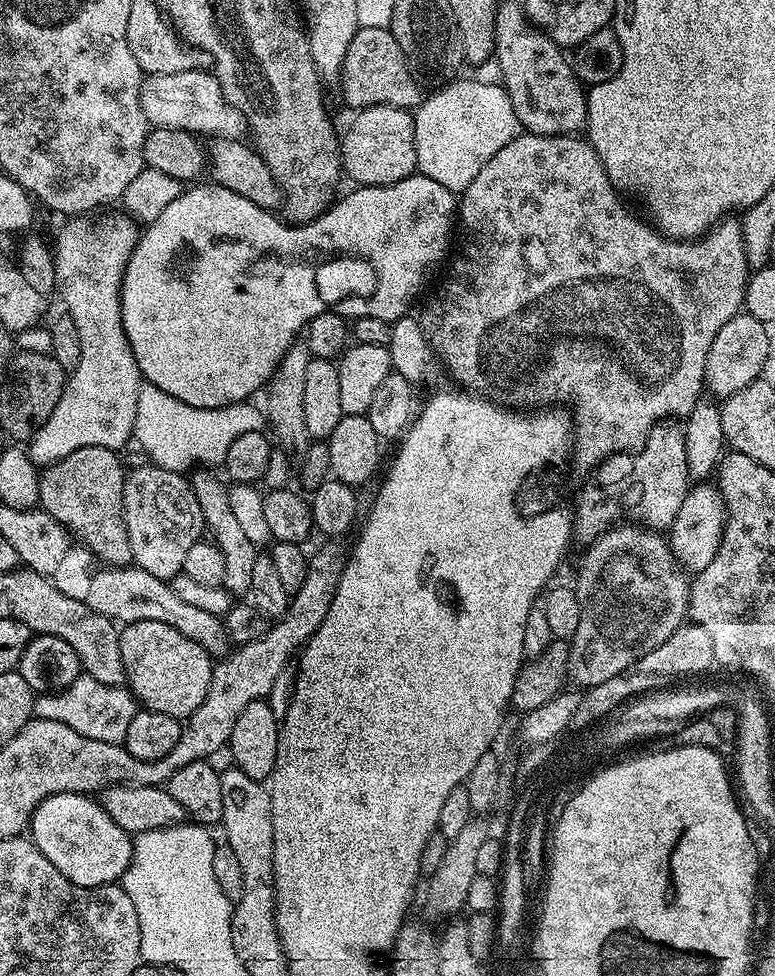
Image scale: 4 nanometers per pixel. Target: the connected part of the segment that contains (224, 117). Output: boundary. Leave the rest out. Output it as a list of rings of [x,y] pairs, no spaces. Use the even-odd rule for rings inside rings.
[[[195,68],[182,74],[147,77],[140,85],[140,105],[152,128],[186,130],[218,140],[239,140],[248,132],[246,118],[226,102],[222,86],[208,70]]]

